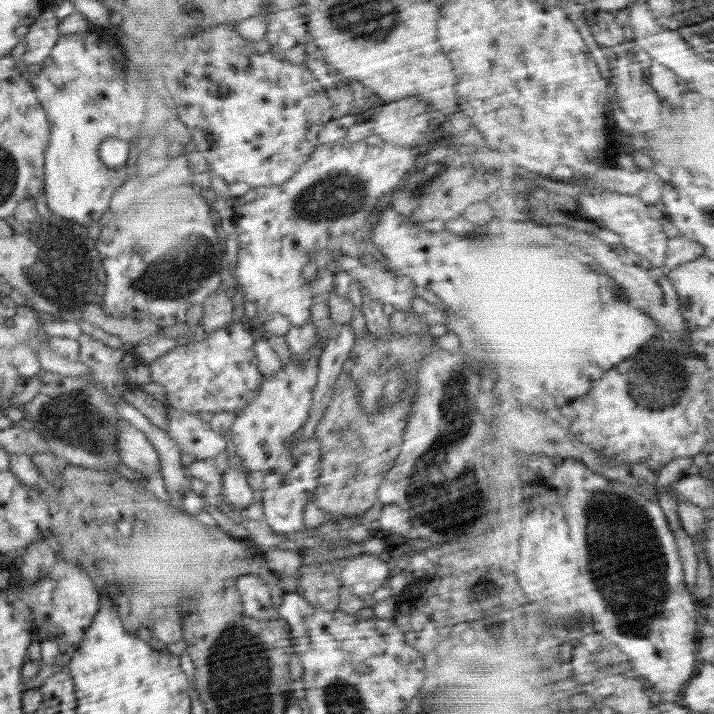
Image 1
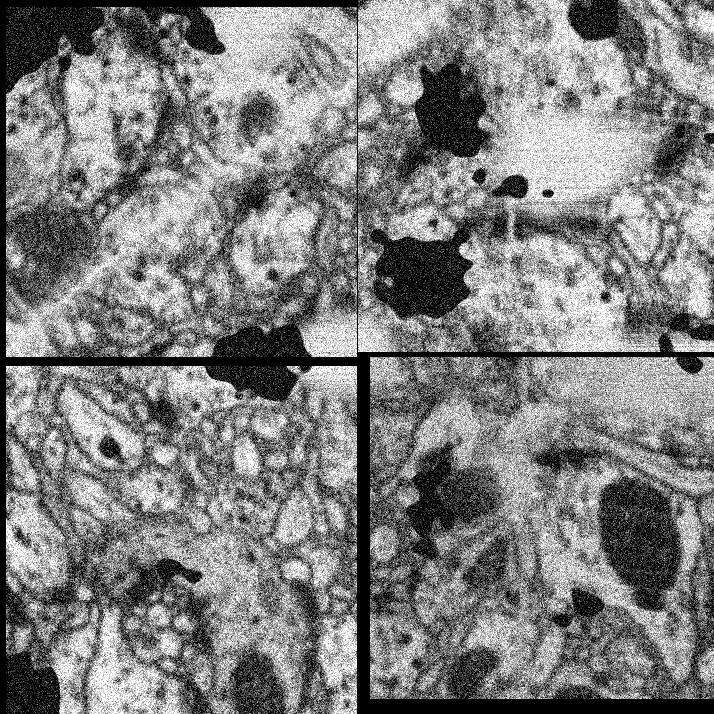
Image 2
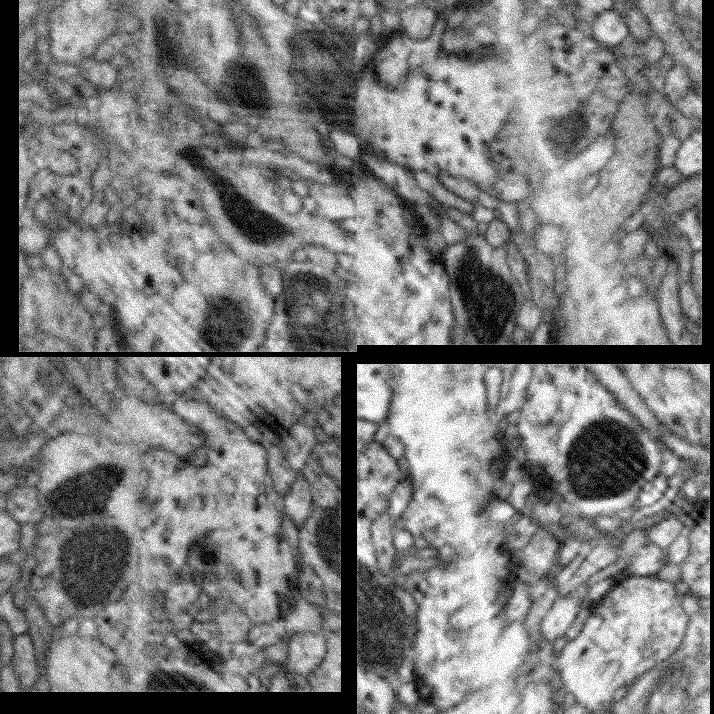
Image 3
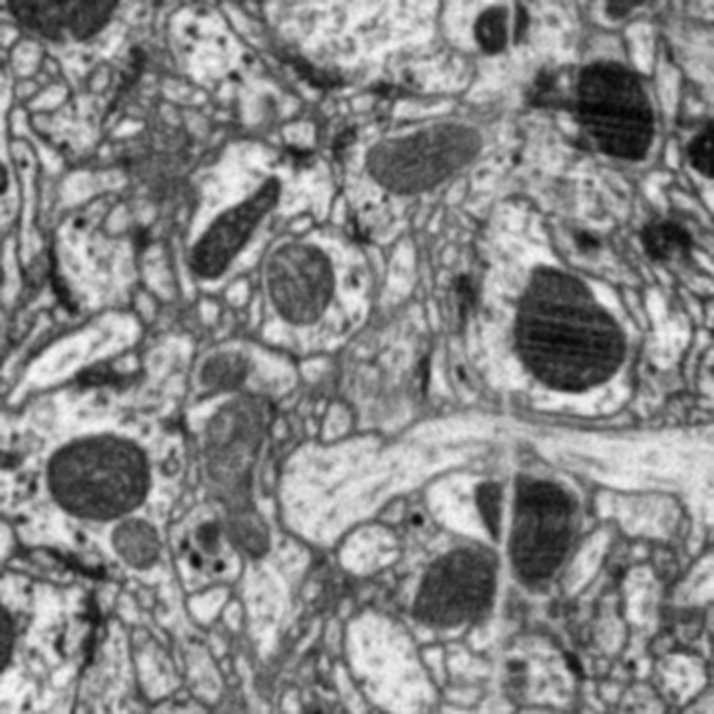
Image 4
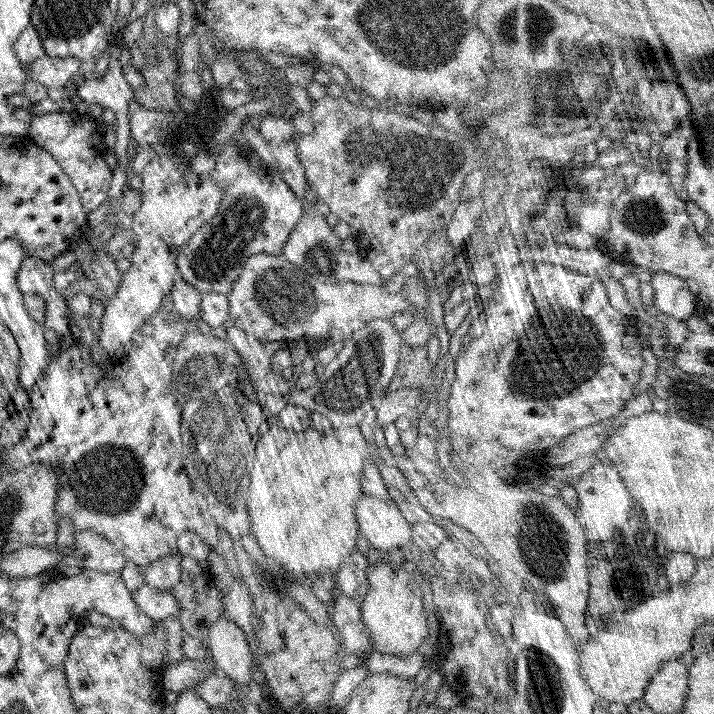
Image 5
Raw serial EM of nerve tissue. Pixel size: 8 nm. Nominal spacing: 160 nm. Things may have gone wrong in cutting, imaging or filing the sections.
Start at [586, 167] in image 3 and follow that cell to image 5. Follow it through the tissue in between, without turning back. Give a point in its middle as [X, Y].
[155, 604]

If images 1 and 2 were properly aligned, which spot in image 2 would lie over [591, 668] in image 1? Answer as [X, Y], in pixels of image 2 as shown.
[602, 635]

